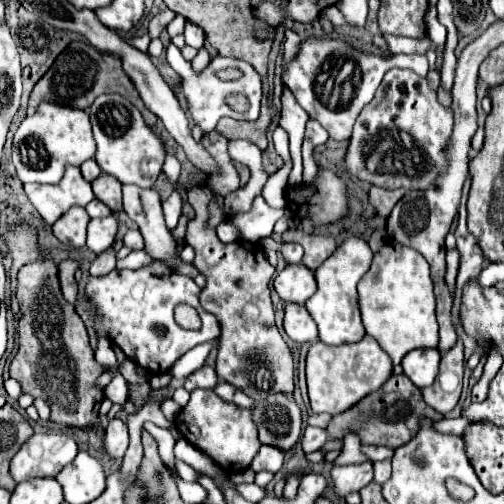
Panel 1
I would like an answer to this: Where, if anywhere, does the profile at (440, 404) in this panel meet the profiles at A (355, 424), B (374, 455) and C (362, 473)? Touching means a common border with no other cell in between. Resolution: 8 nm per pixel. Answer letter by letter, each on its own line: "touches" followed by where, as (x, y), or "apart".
A: touches (429, 405)
B: apart
C: apart

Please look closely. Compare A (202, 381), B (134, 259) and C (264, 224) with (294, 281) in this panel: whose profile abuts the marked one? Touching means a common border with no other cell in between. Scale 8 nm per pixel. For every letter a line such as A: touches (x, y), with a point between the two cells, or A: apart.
A: apart
B: apart
C: apart

